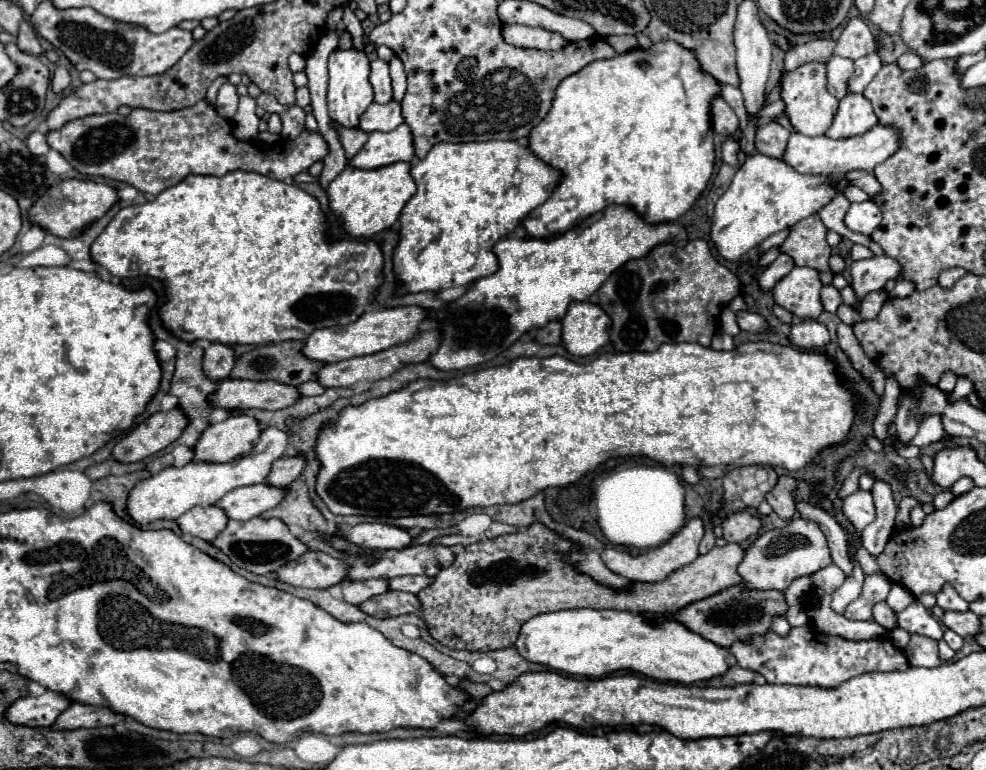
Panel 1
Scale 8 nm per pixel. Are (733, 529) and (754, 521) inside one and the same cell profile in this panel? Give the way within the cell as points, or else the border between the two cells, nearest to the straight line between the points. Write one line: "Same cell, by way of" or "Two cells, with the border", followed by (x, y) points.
Same cell, by way of (743, 529)

